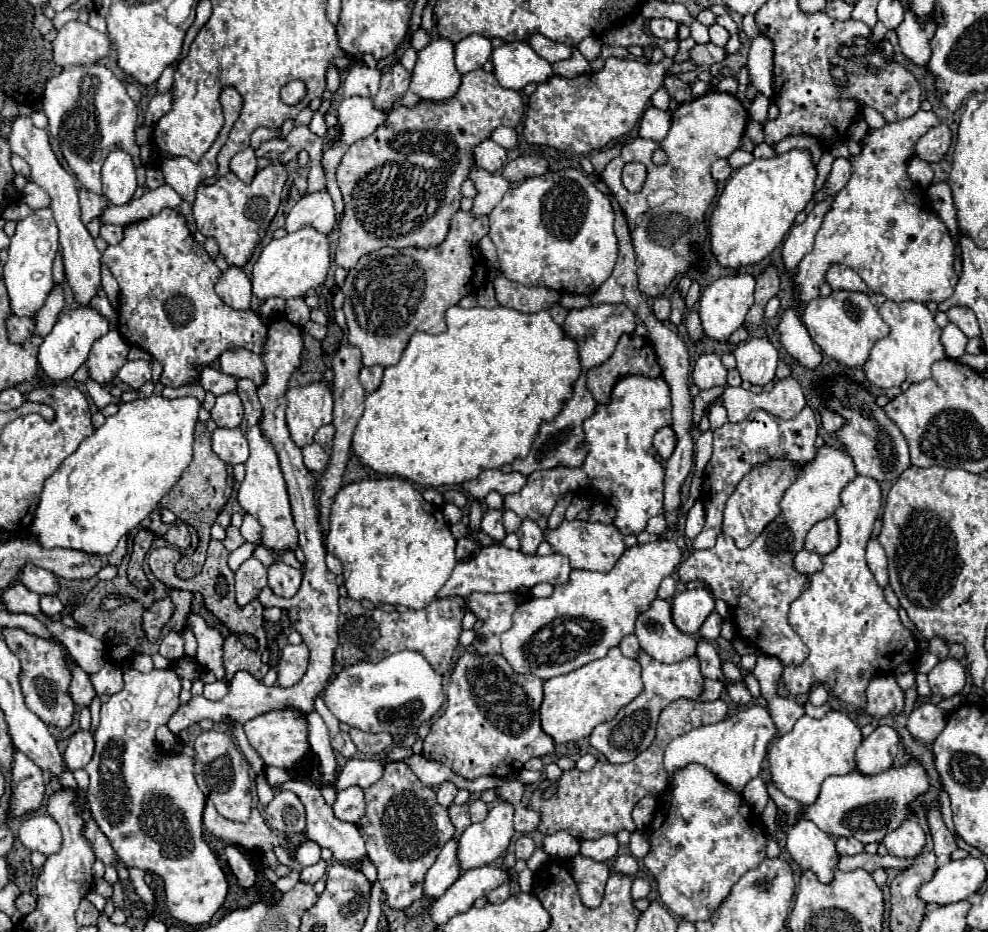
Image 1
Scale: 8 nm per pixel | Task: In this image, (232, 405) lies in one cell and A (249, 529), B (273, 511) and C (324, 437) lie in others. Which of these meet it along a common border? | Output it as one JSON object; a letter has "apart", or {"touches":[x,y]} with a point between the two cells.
{"A":"apart","B":{"touches":[242,407]},"C":"apart"}

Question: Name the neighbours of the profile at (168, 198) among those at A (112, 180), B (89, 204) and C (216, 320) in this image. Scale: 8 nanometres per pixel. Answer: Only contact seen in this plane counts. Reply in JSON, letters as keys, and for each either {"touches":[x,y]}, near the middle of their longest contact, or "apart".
{"A":{"touches":[122,204]},"B":{"touches":[103,210]},"C":{"touches":[151,215]}}

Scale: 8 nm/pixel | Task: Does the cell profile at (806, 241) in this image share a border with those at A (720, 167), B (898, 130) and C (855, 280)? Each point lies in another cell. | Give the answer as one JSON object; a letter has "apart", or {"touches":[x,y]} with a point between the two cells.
{"A":"apart","B":{"touches":[814,238]},"C":"apart"}

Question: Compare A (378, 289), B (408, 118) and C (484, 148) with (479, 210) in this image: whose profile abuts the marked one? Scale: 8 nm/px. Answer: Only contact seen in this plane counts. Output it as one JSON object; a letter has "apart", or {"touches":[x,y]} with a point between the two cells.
{"A":{"touches":[478,216]},"B":{"touches":[469,170]},"C":{"touches":[485,169]}}

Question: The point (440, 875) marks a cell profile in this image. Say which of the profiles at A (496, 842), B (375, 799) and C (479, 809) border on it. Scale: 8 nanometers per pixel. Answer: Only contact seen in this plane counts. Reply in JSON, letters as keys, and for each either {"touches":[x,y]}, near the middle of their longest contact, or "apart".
{"A":{"touches":[456,855]},"B":{"touches":[433,863]},"C":"apart"}

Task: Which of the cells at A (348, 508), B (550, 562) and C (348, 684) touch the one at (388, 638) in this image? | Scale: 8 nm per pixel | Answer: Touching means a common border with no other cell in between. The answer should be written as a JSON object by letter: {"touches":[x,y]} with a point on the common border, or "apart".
{"A":{"touches":[423,607]},"B":{"touches":[452,596]},"C":{"touches":[398,652]}}

